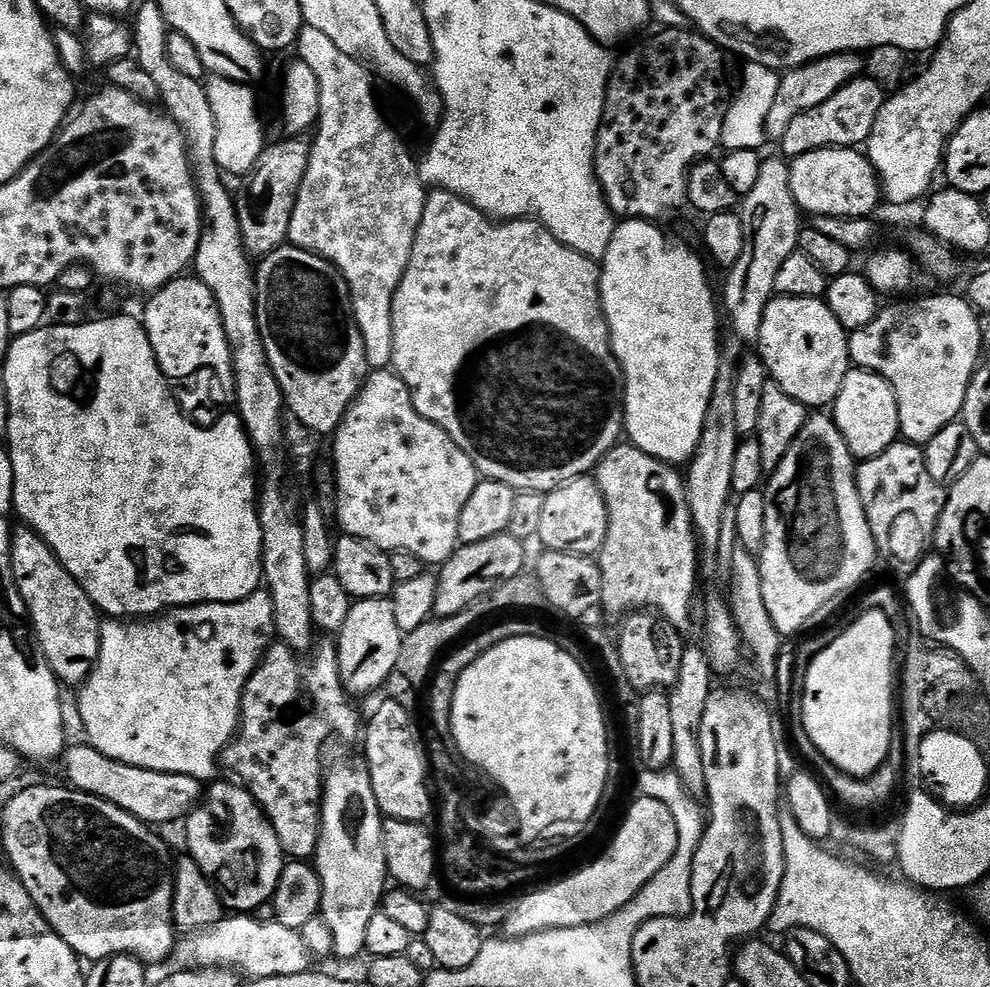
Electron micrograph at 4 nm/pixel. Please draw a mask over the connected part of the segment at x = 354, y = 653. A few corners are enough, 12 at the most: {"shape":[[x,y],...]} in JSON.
{"shape":[[391,599],[353,603],[336,644],[349,697],[385,687],[403,641]]}

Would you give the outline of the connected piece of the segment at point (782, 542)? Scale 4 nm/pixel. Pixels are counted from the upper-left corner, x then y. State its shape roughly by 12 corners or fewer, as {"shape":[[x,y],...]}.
{"shape":[[809,415],[762,488],[784,638],[878,557],[857,461]]}

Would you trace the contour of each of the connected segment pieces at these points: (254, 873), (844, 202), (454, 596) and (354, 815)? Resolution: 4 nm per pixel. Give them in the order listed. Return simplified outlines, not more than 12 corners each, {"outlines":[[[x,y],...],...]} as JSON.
{"outlines":[[[236,782],[186,817],[186,852],[225,909],[269,903],[286,857]],[[823,148],[795,157],[801,213],[873,215],[882,189],[867,155]],[[525,541],[457,547],[439,569],[436,616],[453,616],[521,575]],[[363,763],[324,777],[314,867],[334,953],[366,949],[390,884]]]}

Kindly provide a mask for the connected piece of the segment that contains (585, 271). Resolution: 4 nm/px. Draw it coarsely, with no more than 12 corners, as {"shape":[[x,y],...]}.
{"shape":[[427,193],[391,367],[481,477],[624,432],[601,265]]}

